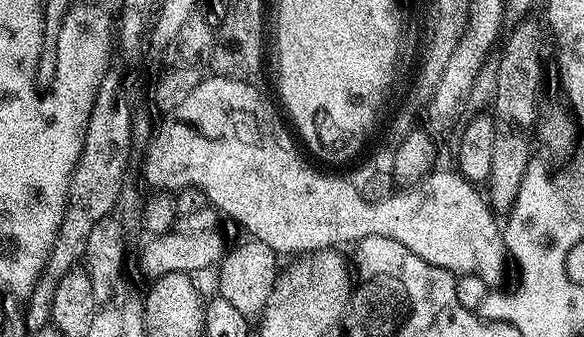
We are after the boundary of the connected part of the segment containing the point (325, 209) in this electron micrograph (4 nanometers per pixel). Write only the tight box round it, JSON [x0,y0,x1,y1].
[144,75,510,286]

